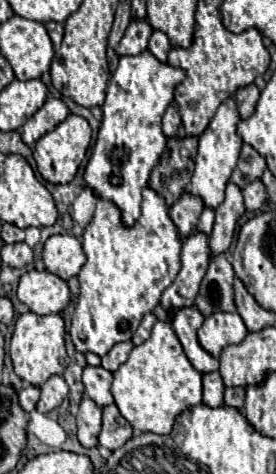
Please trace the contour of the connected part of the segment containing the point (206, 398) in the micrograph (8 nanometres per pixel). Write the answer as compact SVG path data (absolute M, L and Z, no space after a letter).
M219 372L203 374L203 404L205 406L221 406L223 390L225 390L225 384L223 384Z

